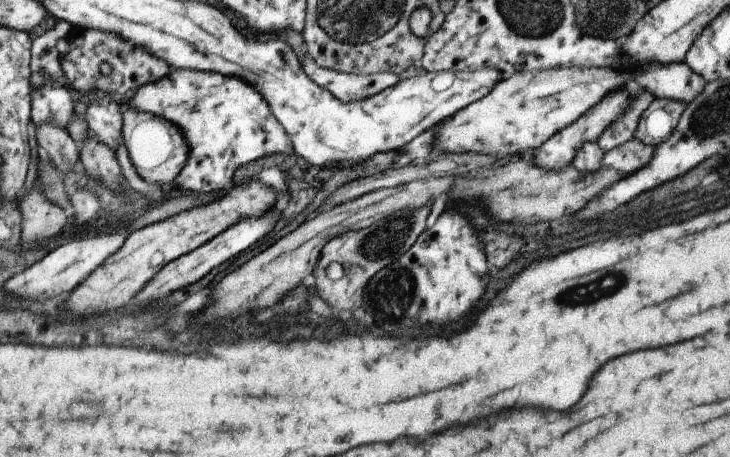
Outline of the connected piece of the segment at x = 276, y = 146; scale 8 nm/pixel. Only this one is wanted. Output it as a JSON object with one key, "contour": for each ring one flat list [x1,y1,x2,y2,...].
{"contour":[[171,69,164,78,136,90,130,108,166,118,180,126,188,140,188,160,171,188,209,194,232,186,234,172,244,164,272,154,290,155,288,136,274,117,266,98,238,76,218,72]]}

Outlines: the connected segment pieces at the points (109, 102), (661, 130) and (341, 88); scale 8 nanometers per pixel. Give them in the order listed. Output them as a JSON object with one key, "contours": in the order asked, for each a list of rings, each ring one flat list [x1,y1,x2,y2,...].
{"contours":[[[98,93,98,97,87,106,85,120,88,122,89,132,112,150,116,151,120,144,125,143,122,112,115,96]],[[654,98,639,118,633,138,652,147,660,144,674,132,686,105,680,101]],[[304,54,299,60,304,72,316,82,318,86,328,90,341,102,365,100,400,81,398,75,393,73,373,73,370,75,353,75,337,72,325,67,320,67,310,56]]]}

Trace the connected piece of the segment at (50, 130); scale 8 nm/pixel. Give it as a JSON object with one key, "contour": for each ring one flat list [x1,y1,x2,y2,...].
{"contour":[[42,122,36,126,36,140,38,145,46,150,57,170,66,176,75,171,79,162,79,145,70,136,67,128]]}

